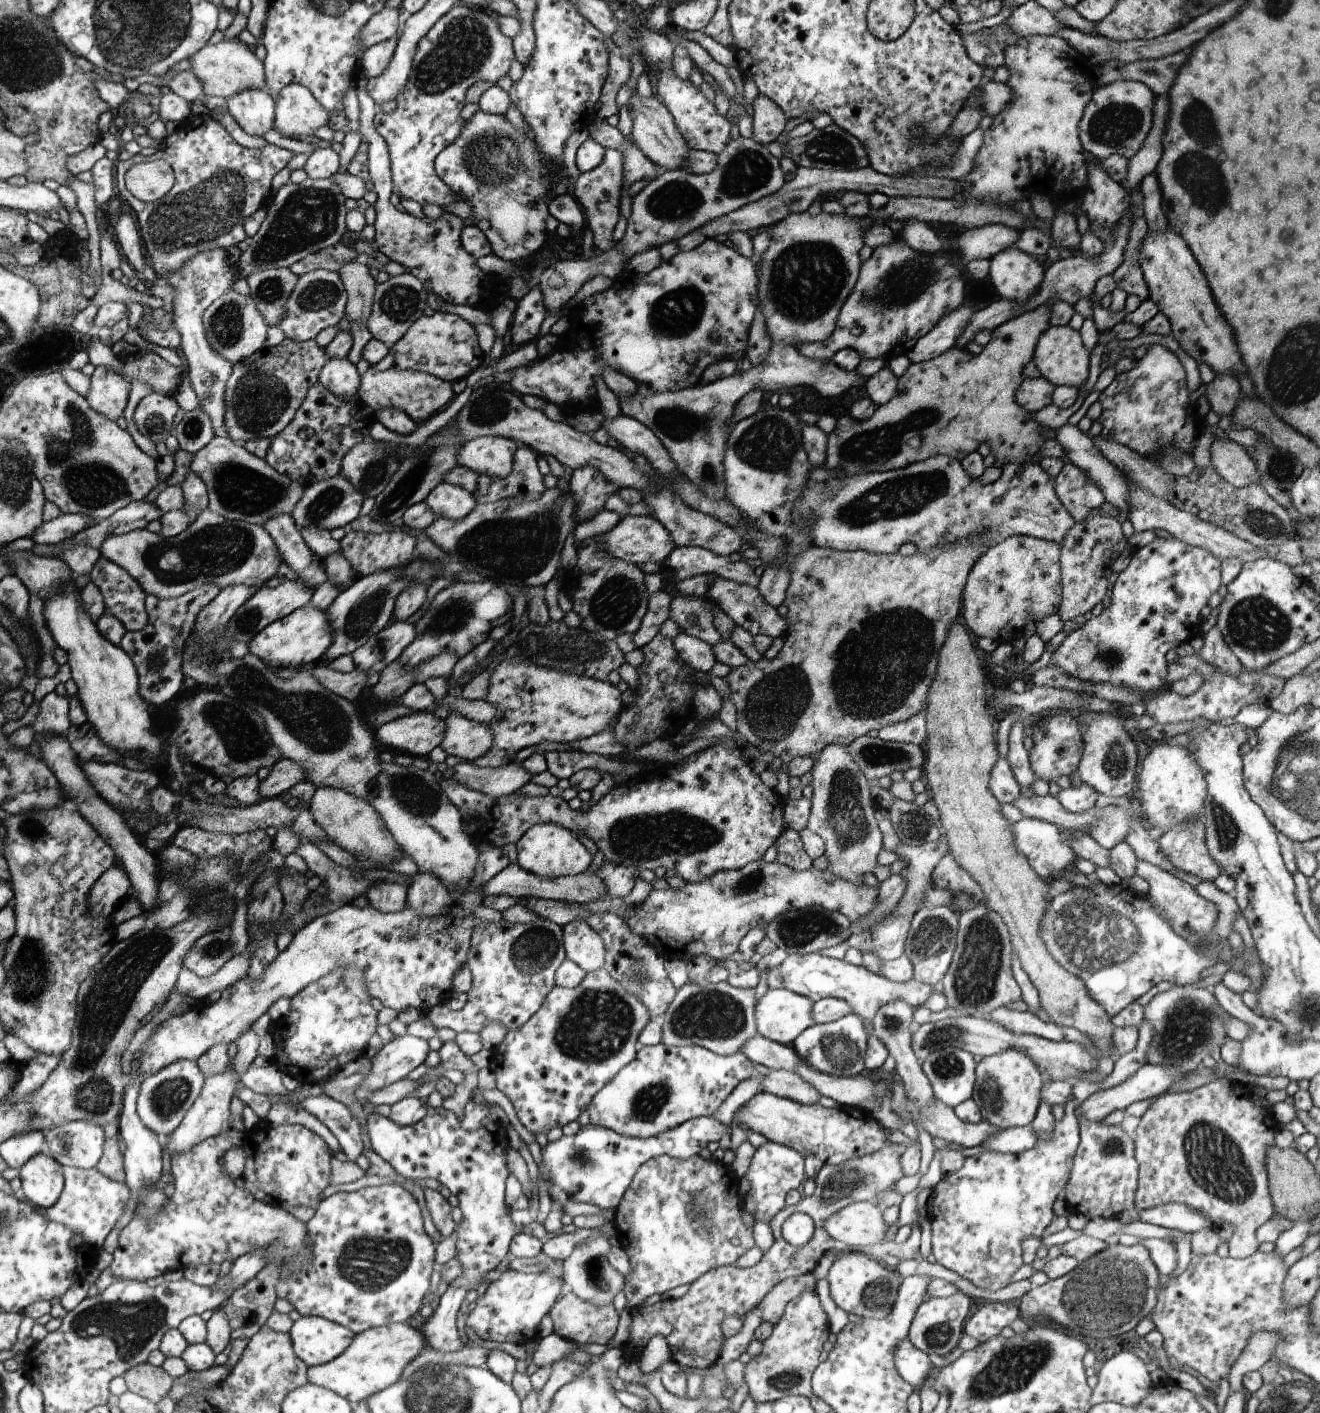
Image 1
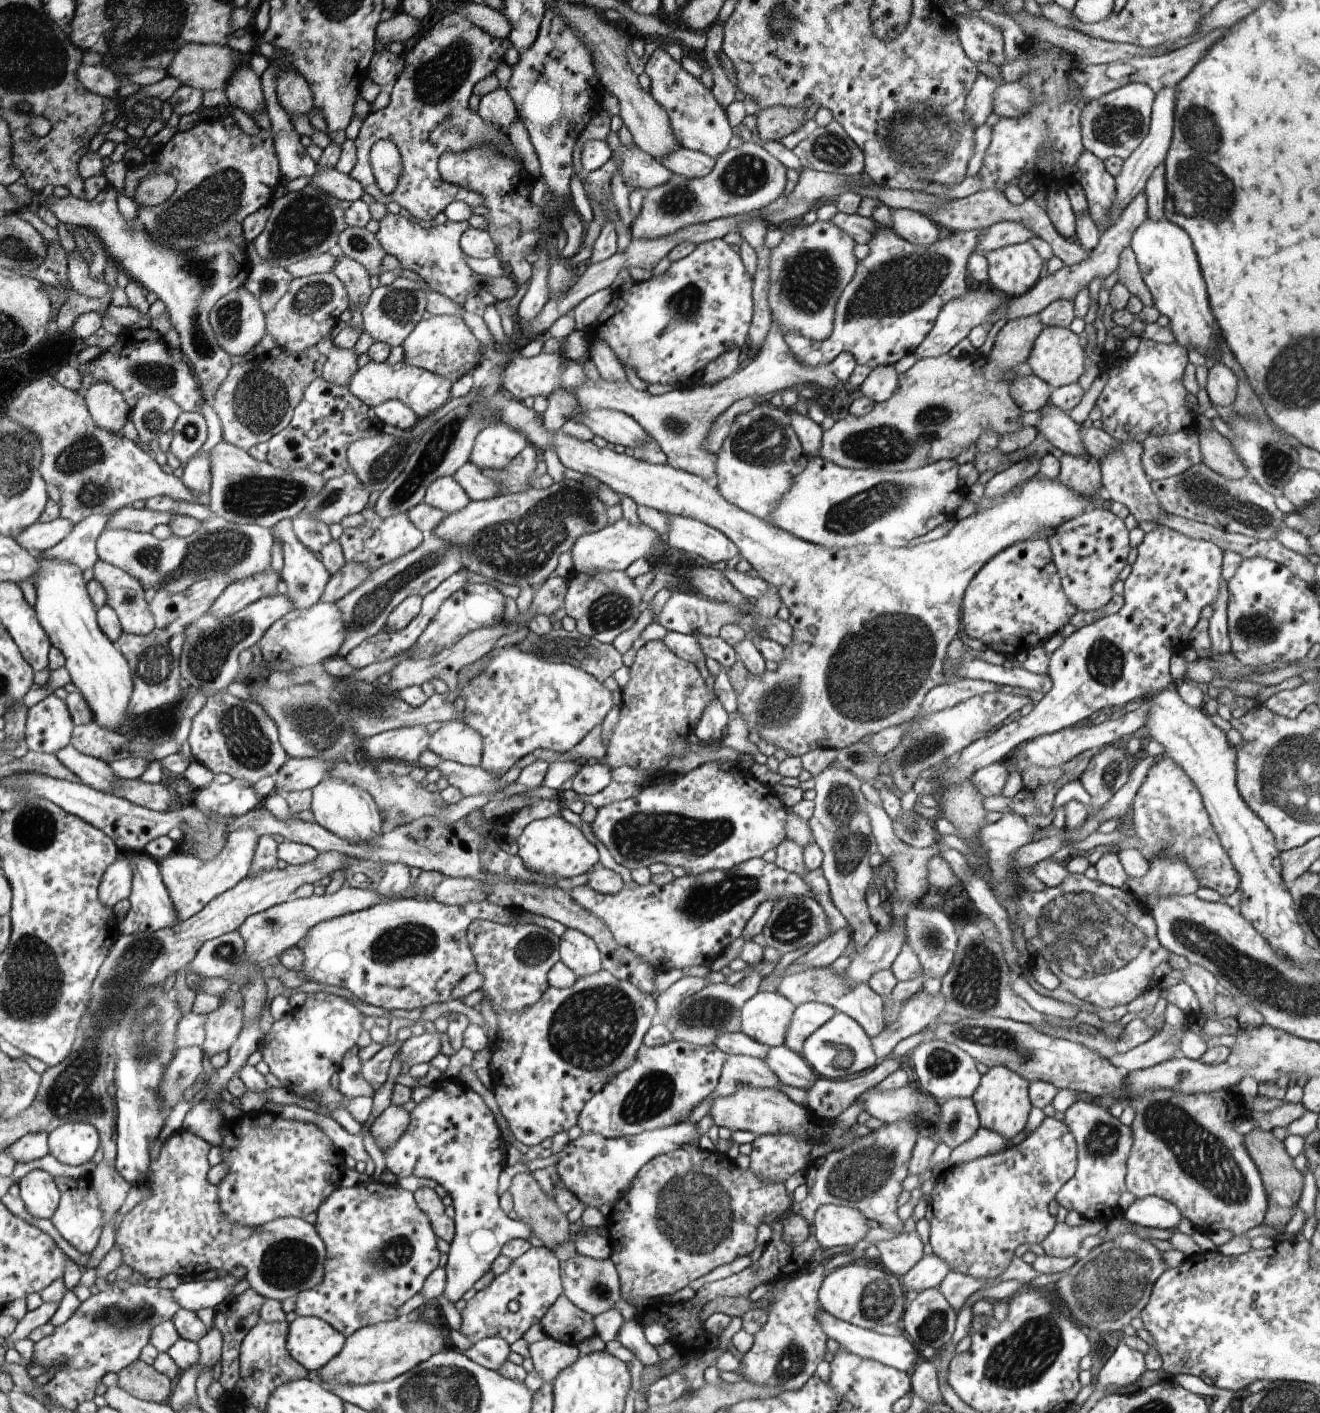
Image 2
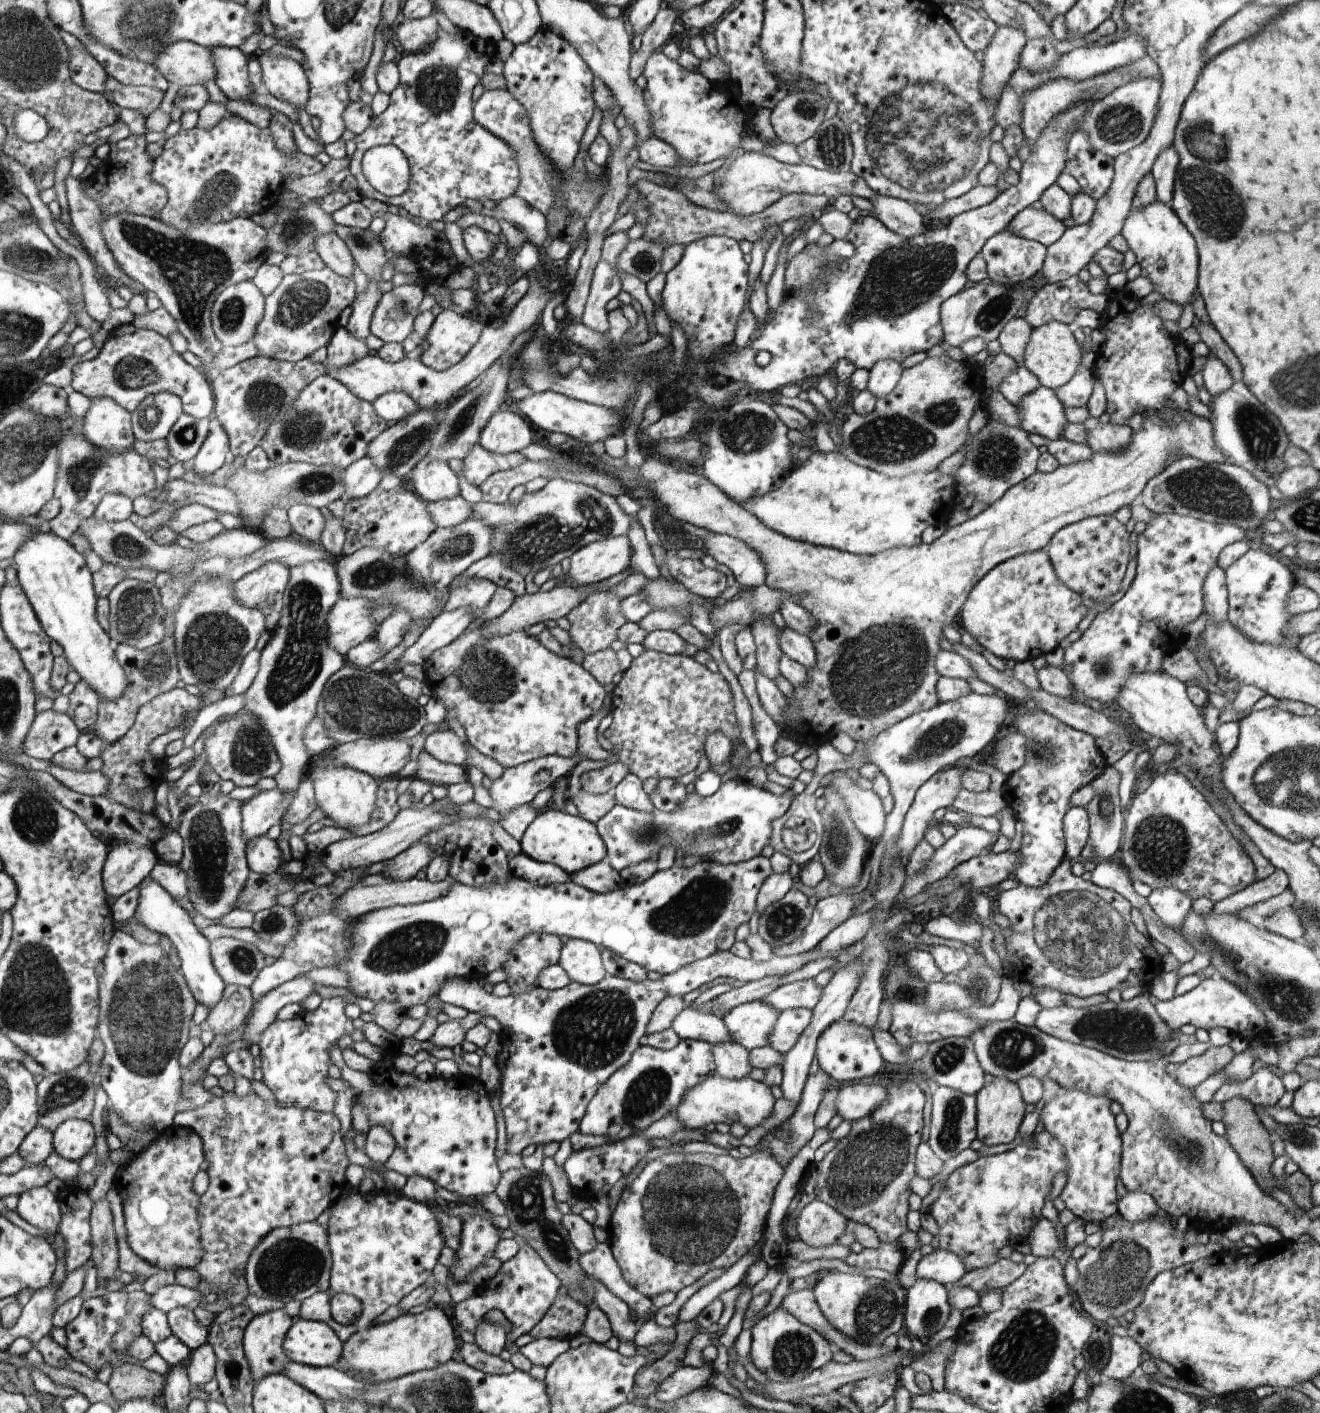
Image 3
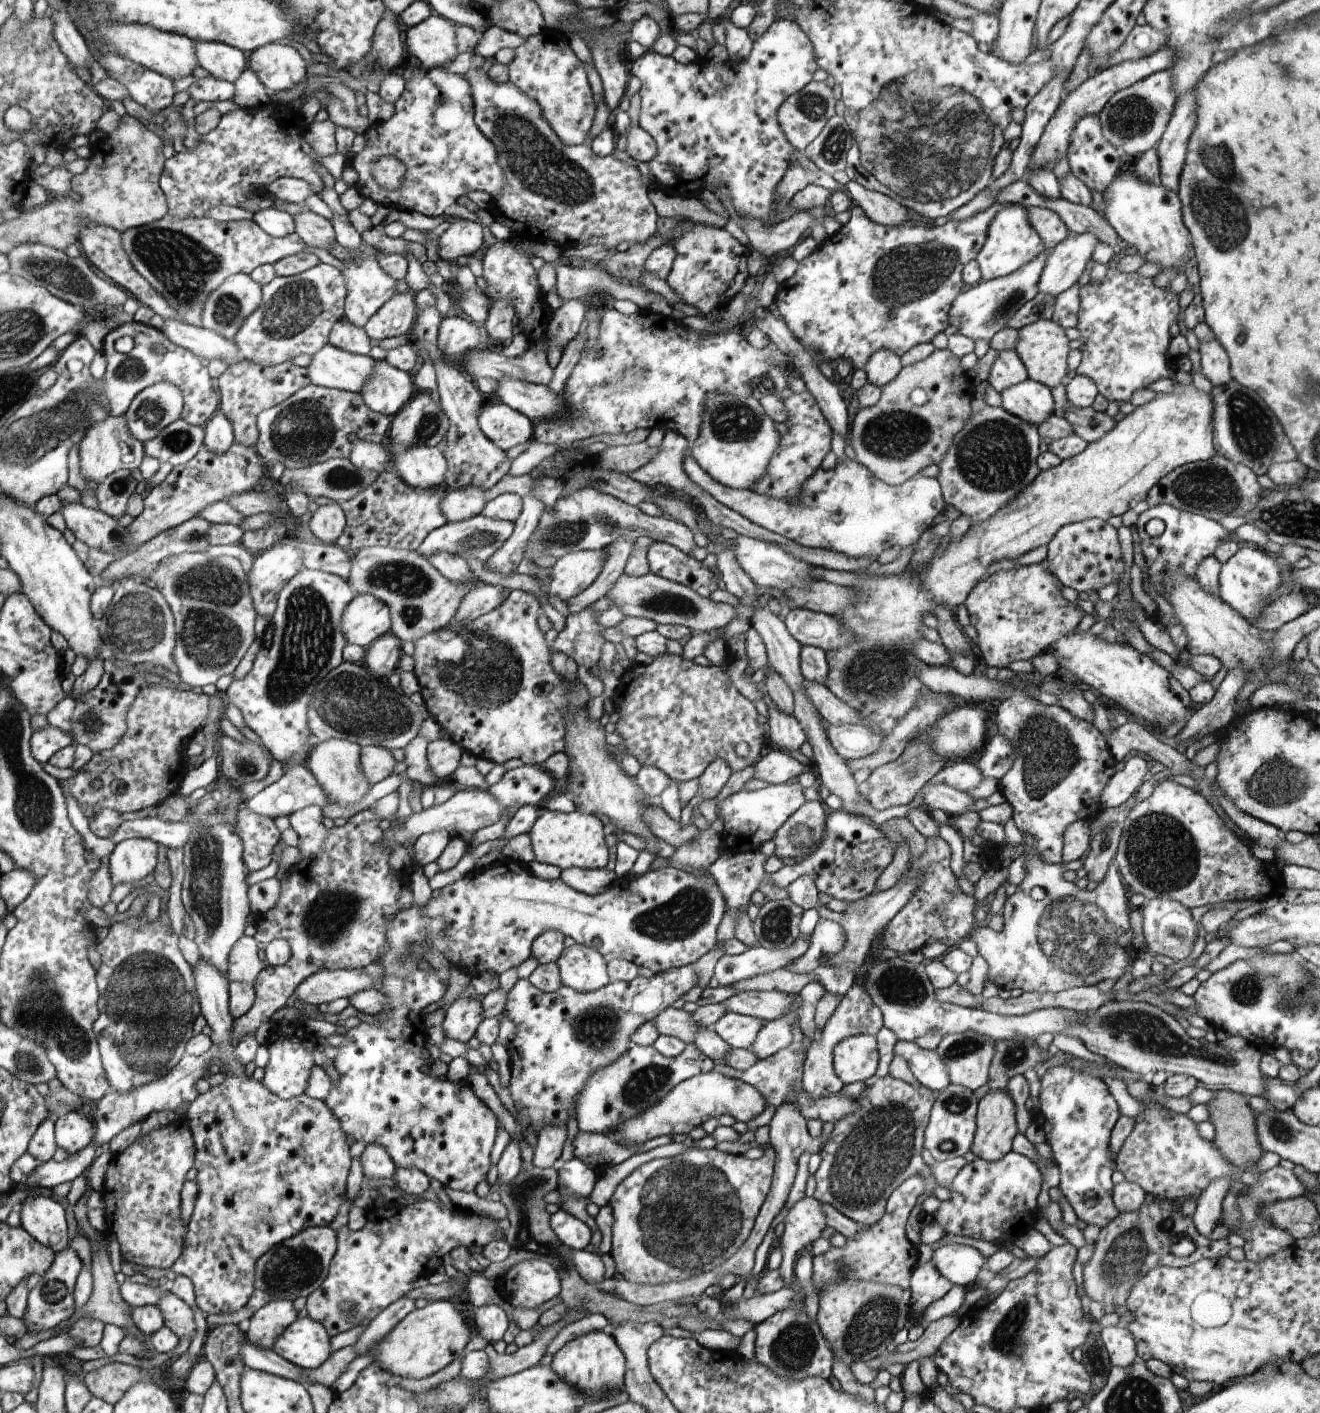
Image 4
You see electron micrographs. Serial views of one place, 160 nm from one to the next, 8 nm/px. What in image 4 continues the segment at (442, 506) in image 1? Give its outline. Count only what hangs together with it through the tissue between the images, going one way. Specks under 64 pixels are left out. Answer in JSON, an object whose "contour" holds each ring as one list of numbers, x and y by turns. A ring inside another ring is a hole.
{"contour":[[417,446,402,453,390,453,390,460,395,462,397,474,413,487,429,489,445,487,447,472,446,456,436,447]]}

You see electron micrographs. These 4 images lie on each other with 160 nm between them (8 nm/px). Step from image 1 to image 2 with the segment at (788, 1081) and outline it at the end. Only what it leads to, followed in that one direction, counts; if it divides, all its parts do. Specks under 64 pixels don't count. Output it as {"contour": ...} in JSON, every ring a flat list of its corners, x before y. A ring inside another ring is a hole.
{"contour":[[729,1055,723,1066,718,1088,707,1100,694,1108,688,1120,699,1122,709,1112,711,1102,718,1097,727,1097,740,1088,747,1087,778,1089,780,1082,778,1075,765,1063,765,1060,748,1055]]}

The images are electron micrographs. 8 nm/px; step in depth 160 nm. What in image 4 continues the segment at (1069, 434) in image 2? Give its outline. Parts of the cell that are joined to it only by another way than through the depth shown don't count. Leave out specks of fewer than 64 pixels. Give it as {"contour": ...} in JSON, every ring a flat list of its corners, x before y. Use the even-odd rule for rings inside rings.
{"contour":[[1030,378,1004,389,1000,394,1004,410,1035,427,1054,415,1051,388]]}

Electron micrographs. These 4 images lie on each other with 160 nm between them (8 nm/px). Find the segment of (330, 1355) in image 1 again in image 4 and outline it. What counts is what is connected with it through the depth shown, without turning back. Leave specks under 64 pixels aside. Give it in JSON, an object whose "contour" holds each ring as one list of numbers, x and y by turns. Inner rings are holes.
{"contour":[[305,1314,280,1334,273,1350,303,1369,318,1368,330,1356,330,1338,323,1323]]}

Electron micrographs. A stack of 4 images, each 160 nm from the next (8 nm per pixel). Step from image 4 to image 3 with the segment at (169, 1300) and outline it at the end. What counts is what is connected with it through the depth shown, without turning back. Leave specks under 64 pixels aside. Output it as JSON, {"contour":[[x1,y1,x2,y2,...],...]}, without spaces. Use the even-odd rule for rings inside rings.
{"contour":[[185,1307,174,1308,167,1313,172,1335,184,1342,191,1351,205,1344,209,1336,209,1328,198,1324,195,1314,195,1310]]}

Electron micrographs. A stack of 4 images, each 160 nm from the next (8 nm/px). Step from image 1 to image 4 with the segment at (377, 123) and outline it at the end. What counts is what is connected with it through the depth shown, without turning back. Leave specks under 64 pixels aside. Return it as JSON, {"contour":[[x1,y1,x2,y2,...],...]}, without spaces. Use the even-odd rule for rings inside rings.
{"contour":[[410,60,406,61,400,73,405,80,405,89,394,103,394,114,387,121,372,124,364,134,365,148,362,152,350,156,349,163,358,172,356,188,359,189,359,193,365,199,372,199,378,204,394,205,403,210,415,210,426,216,448,214,448,210,452,210,452,206,456,206,460,198,476,190,488,192,492,197,499,195,507,185,506,172,499,165,499,151,495,143,479,129,475,122,475,101,468,79,461,74,444,72,443,67,424,71,416,62],[384,155,396,156,406,165,405,181,398,190,383,189,371,175,372,160]]}

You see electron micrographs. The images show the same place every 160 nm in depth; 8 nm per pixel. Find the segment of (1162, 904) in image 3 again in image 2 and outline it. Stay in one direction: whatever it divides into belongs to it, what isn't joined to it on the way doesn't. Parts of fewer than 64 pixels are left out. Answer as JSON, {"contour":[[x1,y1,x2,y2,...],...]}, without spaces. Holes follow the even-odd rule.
{"contour":[[1154,857,1148,872,1139,879,1128,878,1126,888,1137,896,1148,893,1159,895,1187,895,1199,889,1199,882,1188,863,1174,857]]}

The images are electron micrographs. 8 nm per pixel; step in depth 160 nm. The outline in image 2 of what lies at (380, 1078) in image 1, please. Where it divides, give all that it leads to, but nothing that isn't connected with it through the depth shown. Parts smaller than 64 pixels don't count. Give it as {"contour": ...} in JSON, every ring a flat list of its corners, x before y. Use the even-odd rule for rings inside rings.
{"contour":[[440,1032,424,1033,420,1036,408,1037,402,1046,399,1046,397,1057,402,1064,422,1064,422,1062,429,1062,438,1053,440,1053]]}

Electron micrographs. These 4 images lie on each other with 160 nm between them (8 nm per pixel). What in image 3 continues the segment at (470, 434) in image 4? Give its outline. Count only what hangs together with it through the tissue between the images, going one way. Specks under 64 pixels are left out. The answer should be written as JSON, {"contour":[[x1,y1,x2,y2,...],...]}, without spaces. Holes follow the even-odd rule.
{"contour":[[477,443,472,446,472,450,468,452,468,456,464,458,462,474,466,480,475,487,482,486,484,482,498,471,511,470,520,466,527,459,524,458,522,452,511,452,502,455,494,452,488,452,486,448]]}

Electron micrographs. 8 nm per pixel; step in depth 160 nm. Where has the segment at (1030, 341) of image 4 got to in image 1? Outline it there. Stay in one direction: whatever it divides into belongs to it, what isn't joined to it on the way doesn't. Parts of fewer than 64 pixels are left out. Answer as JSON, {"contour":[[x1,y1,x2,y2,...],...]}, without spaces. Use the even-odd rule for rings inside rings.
{"contour":[[1050,325,1038,339,1033,362,1040,374,1053,385,1080,387,1088,378,1089,350,1084,347,1080,333,1069,325]]}

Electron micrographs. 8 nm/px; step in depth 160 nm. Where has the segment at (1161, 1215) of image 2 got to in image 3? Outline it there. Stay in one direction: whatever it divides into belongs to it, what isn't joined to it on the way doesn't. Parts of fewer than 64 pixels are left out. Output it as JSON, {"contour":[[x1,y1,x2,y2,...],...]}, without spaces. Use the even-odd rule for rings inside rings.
{"contour":[[1128,1191,1116,1204,1117,1213,1130,1223,1141,1222,1161,1213,1154,1198,1143,1191]]}

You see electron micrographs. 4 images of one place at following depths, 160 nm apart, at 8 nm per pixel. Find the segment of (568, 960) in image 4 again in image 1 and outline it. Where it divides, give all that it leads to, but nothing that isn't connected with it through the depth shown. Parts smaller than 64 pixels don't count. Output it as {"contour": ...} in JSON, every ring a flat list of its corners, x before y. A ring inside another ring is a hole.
{"contour":[[587,920,572,921,563,927,563,943,566,959,583,967,588,973,606,965,606,944]]}

